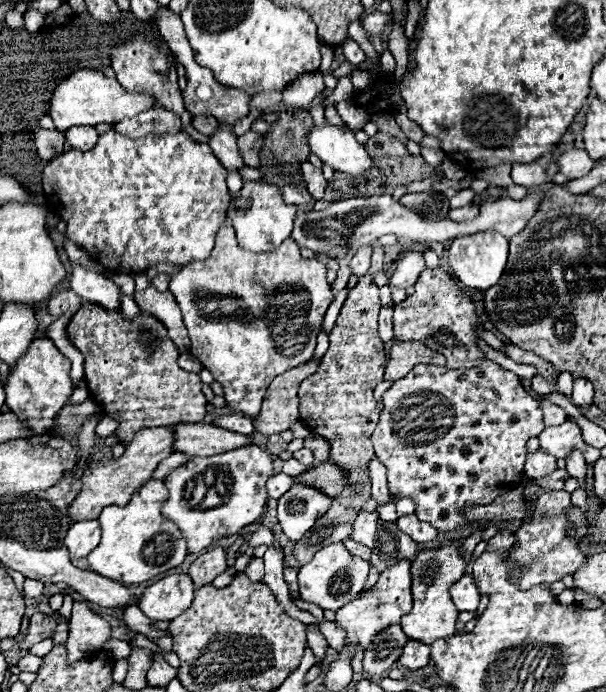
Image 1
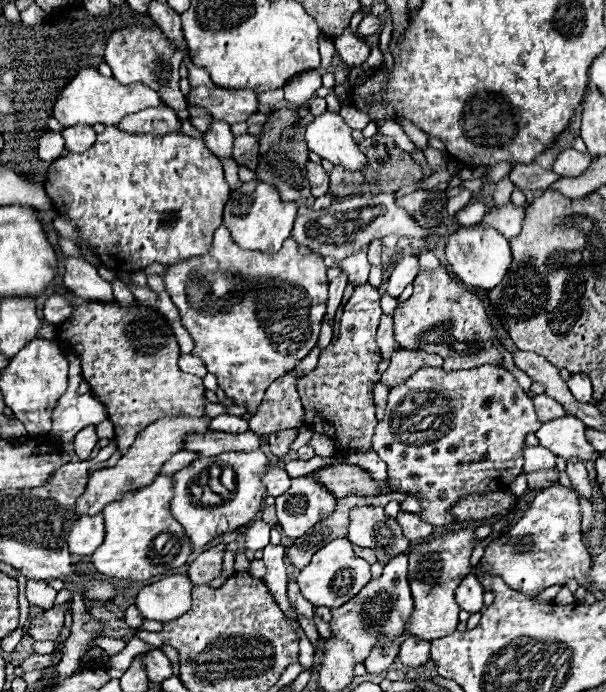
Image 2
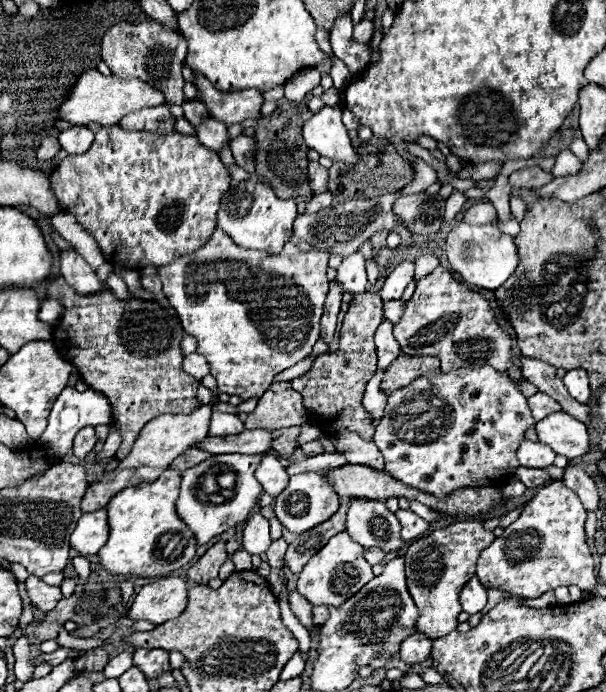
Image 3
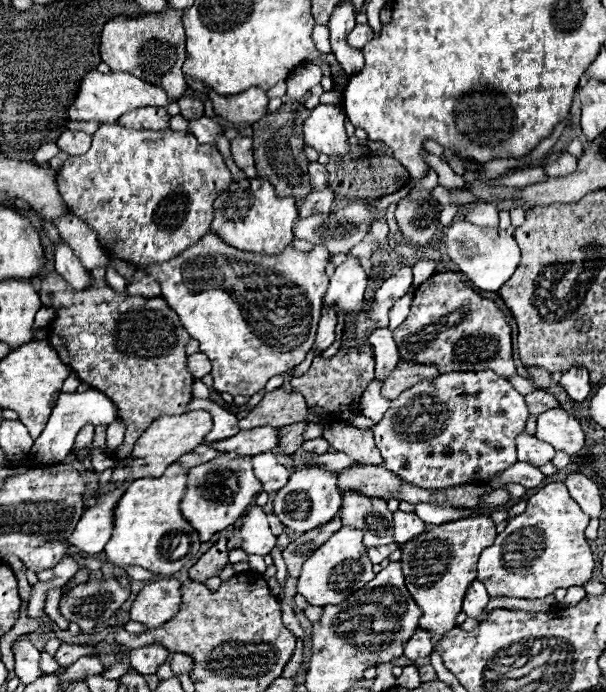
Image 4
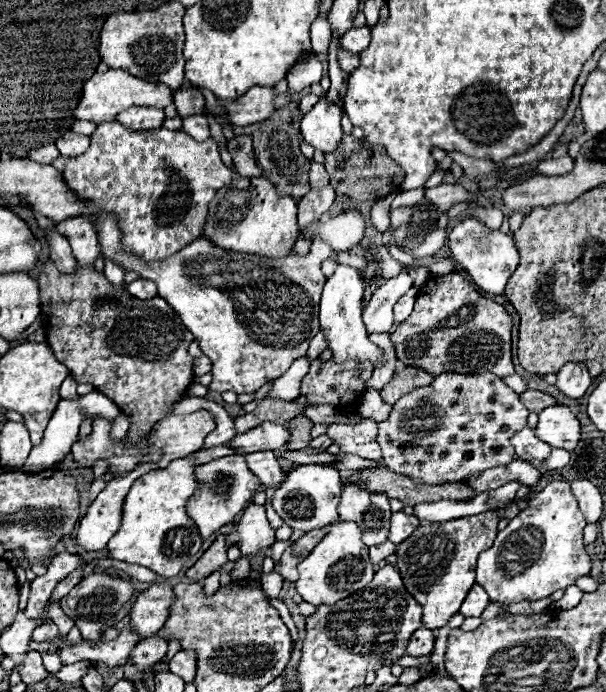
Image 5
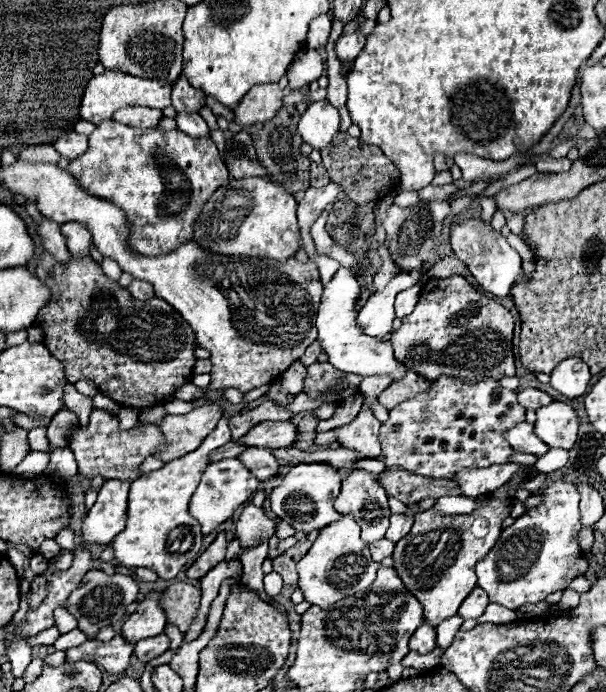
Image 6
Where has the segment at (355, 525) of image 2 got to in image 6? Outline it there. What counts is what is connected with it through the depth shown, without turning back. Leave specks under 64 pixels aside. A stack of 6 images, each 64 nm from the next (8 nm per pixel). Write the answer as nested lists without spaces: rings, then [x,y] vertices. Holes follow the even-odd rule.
[[[354,470],[342,480],[342,492],[334,506],[340,514],[350,514],[362,526],[362,540],[366,544],[384,538],[390,518],[388,496],[370,472]]]

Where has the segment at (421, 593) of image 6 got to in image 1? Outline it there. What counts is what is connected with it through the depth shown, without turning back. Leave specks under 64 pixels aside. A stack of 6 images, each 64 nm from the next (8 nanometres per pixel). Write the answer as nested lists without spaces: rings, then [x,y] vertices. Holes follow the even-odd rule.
[[[454,540],[440,548],[426,548],[412,560],[412,596],[414,608],[402,616],[400,624],[408,638],[418,638],[418,642],[436,642],[438,638],[450,638],[456,634],[458,610],[450,598],[448,588],[464,576],[466,562],[458,554],[460,540]]]

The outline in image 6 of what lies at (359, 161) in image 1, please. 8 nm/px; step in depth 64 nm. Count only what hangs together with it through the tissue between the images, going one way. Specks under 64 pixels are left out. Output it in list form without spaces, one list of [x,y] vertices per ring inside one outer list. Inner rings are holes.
[[[316,100],[302,114],[298,132],[306,144],[316,150],[324,150],[340,132],[340,114],[328,100]]]

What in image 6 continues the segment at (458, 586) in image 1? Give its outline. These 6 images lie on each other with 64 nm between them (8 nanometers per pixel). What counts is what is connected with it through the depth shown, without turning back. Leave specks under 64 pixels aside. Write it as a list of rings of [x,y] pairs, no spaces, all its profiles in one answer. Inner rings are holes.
[[[478,586],[466,596],[466,600],[462,602],[458,614],[462,618],[480,618],[486,610],[486,606],[490,604],[490,600],[486,598],[486,592],[484,590],[478,590]]]

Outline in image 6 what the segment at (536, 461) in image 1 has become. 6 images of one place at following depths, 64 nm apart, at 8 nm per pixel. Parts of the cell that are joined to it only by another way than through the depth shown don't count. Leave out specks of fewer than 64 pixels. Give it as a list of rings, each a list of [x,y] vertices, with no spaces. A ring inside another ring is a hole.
[[[522,422],[518,424],[516,428],[512,430],[506,430],[504,432],[506,440],[510,442],[510,446],[516,450],[516,452],[522,452],[522,454],[534,454],[534,456],[544,456],[550,448],[540,440],[536,438],[534,434],[534,426],[528,424],[528,422]]]

